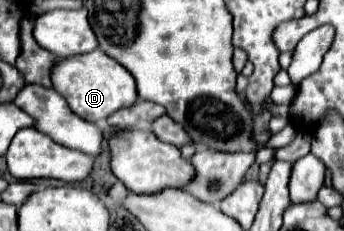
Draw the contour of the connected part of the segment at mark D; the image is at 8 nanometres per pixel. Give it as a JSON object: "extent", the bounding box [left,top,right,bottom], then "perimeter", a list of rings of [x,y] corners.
{"extent":[50,49,138,123],"perimeter":[[[94,49],[84,55],[58,59],[50,69],[50,79],[52,79],[52,87],[68,101],[68,107],[78,117],[90,123],[106,119],[122,105],[132,105],[138,97],[134,77],[128,71],[124,71],[124,67],[118,61],[112,61],[100,49]]]}

